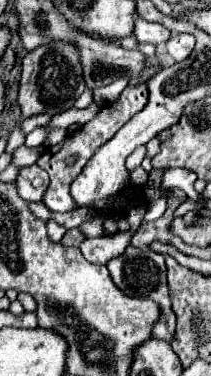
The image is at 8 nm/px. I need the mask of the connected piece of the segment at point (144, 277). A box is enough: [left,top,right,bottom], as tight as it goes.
[108,244,176,320]

